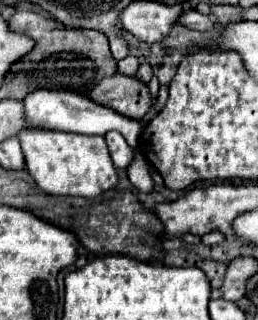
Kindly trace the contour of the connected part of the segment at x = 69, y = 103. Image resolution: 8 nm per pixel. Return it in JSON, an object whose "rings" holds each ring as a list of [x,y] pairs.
{"rings":[[[35,90],[31,92],[31,96],[27,96],[25,100],[25,118],[27,118],[27,126],[43,126],[49,130],[61,130],[61,132],[77,132],[77,134],[107,134],[109,130],[117,130],[121,132],[129,146],[137,146],[137,138],[139,132],[143,130],[143,122],[141,120],[131,120],[127,116],[117,116],[117,112],[111,112],[111,108],[103,108],[101,104],[95,104],[91,98],[87,96],[79,96],[77,92],[67,92],[67,90]]]}

